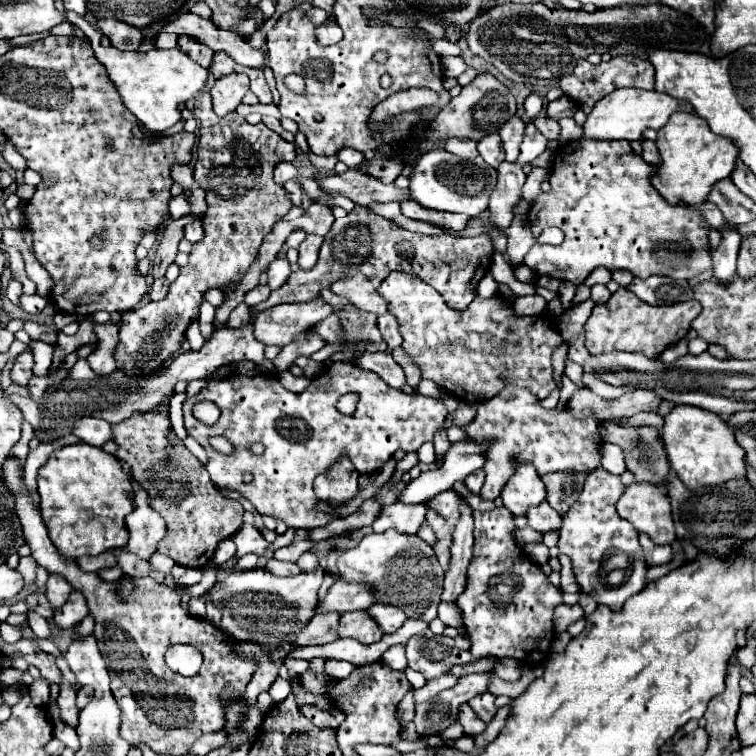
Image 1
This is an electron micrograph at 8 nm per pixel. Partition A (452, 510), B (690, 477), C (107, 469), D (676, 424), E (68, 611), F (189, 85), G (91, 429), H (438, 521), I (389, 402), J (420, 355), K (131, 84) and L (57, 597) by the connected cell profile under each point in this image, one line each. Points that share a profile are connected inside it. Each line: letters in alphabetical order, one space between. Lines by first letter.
A H
B D
C
E
F K
G
I
J
L

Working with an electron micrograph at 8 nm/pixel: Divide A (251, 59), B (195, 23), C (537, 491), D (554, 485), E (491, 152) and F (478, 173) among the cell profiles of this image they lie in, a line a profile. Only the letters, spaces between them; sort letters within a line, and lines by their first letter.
A B
C
D
E
F

